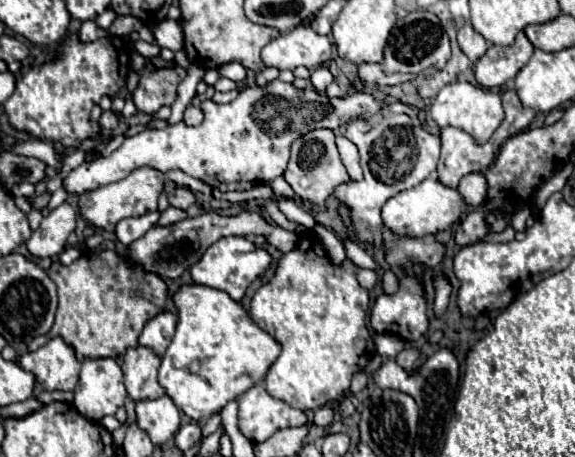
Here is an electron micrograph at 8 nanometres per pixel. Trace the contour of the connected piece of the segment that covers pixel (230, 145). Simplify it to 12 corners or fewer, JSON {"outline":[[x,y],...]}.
{"outline":[[279,79],[203,123],[127,137],[63,179],[73,195],[133,169],[181,169],[213,189],[281,177],[291,143],[383,103]]}

